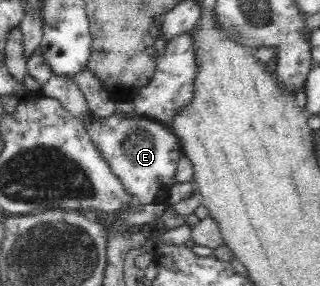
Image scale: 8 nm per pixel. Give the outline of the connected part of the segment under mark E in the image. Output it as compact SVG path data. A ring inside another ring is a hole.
M52 74L48 82L41 86L41 91L44 96L60 101L65 110L84 125L98 153L107 161L124 189L141 204L166 201L169 188L175 184L175 173L182 158L180 140L167 124L138 115L118 117L112 114L106 118L91 116L88 101L72 76Z

